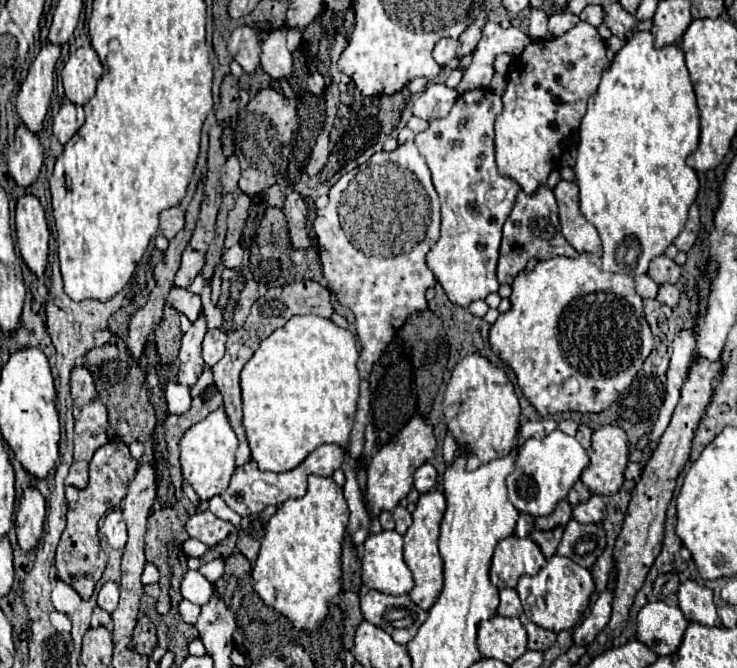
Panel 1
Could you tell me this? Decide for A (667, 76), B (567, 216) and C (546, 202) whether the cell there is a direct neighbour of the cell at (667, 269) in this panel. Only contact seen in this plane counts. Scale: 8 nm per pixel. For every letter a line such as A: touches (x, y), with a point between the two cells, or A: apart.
A: touches (650, 261)
B: apart
C: apart

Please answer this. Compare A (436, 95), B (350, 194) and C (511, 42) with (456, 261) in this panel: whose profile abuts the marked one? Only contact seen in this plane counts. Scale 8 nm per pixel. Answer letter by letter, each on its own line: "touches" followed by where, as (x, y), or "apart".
A: touches (448, 112)
B: touches (440, 209)
C: touches (474, 89)

